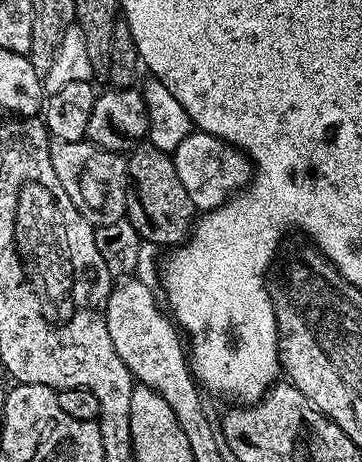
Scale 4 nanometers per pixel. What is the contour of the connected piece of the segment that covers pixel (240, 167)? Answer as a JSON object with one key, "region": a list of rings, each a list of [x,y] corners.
{"region":[[[193,131],[181,139],[181,144],[171,154],[171,162],[177,167],[189,199],[193,199],[196,210],[210,211],[224,205],[234,194],[240,192],[253,176],[253,165],[246,153],[219,137],[202,131]]]}

